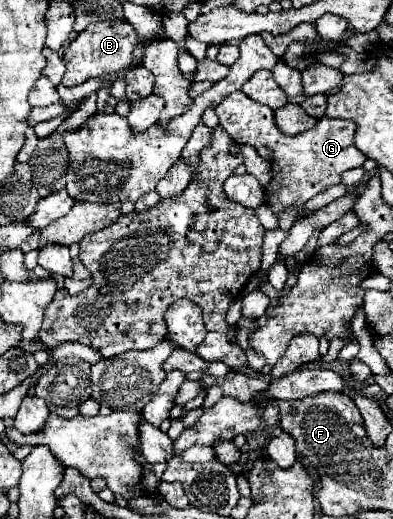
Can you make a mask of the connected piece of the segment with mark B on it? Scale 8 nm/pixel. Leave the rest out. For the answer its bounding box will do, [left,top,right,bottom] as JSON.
[63,19,155,87]

